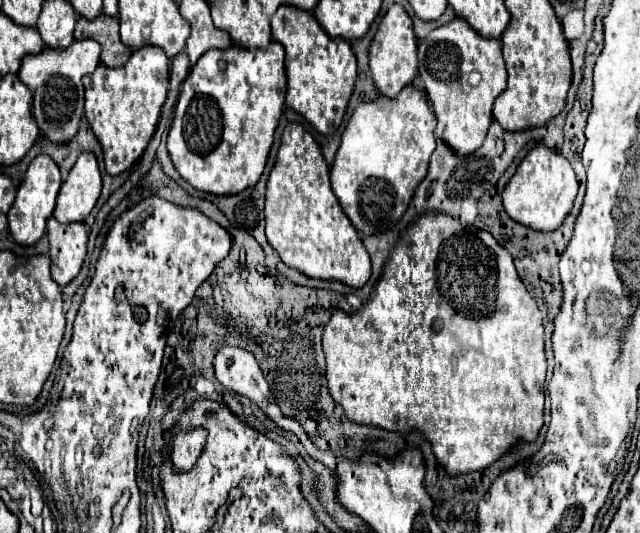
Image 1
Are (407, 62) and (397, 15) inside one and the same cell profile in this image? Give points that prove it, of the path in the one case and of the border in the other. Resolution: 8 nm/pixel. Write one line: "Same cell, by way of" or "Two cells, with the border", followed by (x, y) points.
Same cell, by way of (392, 37)

